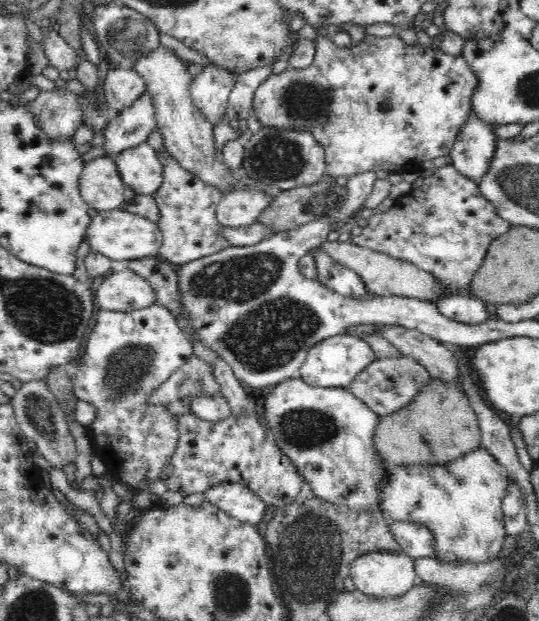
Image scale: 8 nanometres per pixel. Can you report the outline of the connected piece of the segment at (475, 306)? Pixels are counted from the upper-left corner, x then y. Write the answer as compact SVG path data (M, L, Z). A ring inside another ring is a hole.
M450 295L436 303L438 311L448 319L476 325L488 321L486 304L472 295Z

